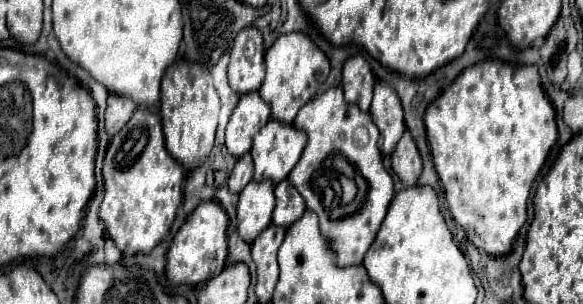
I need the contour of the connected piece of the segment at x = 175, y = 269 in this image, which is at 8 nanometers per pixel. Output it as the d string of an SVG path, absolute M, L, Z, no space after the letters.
M214 201L200 203L186 217L184 225L174 235L172 245L166 253L168 281L174 285L198 285L198 283L208 281L210 277L216 277L226 265L226 255L228 255L226 227L228 227L228 215L220 207L220 203L214 203Z

